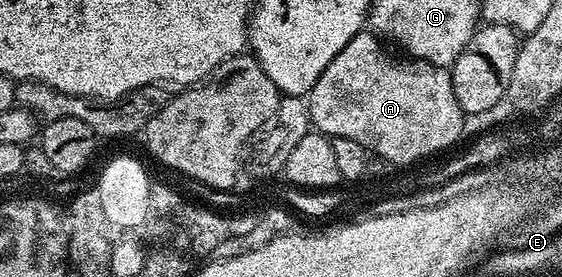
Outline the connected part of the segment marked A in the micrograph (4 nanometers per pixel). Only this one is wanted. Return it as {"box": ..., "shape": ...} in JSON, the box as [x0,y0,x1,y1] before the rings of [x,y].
{"box":[307,29,467,165],"shape":[[[362,29],[355,37],[351,37],[351,41],[347,41],[347,45],[343,45],[339,57],[335,57],[335,61],[323,69],[319,81],[315,81],[309,90],[307,102],[310,124],[322,135],[351,137],[351,141],[359,141],[359,145],[366,147],[376,158],[378,155],[389,163],[413,165],[437,157],[440,151],[460,141],[467,120],[467,115],[456,100],[450,68],[431,65],[412,57],[396,59],[385,52],[384,46],[386,44],[368,29]]]}

